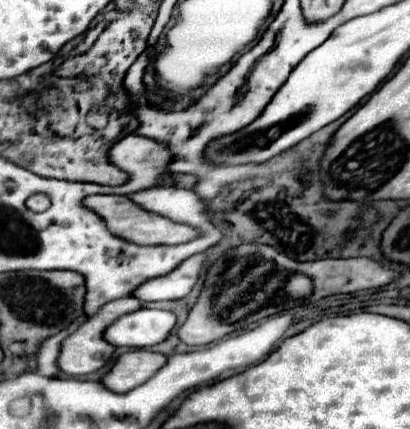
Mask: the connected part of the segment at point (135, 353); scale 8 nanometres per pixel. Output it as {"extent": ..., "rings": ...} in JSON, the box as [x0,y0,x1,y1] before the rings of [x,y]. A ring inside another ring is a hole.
{"extent":[100,350,166,392],"rings":[[[132,350],[116,358],[110,372],[100,380],[112,392],[128,392],[138,384],[144,384],[162,364],[166,362],[164,354],[150,350]]]}

